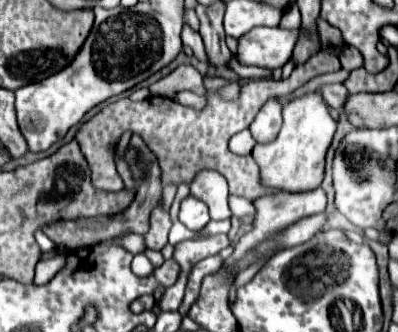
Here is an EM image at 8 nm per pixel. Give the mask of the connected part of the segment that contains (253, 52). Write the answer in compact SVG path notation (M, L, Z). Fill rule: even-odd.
M256 27L248 35L240 37L238 61L244 65L258 65L266 69L282 67L298 43L302 29L282 29L282 27Z

